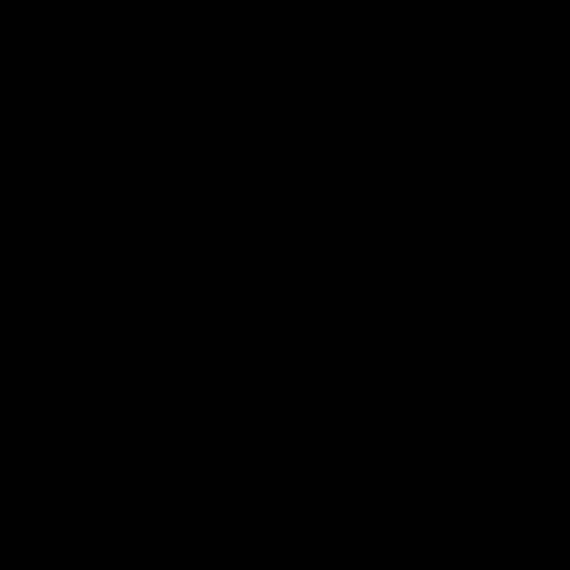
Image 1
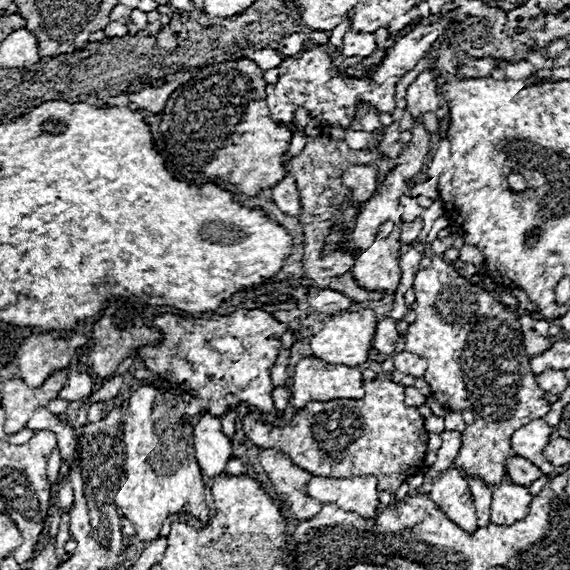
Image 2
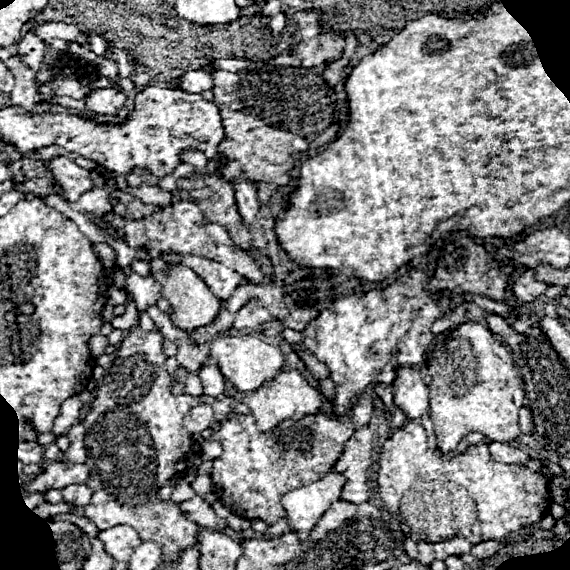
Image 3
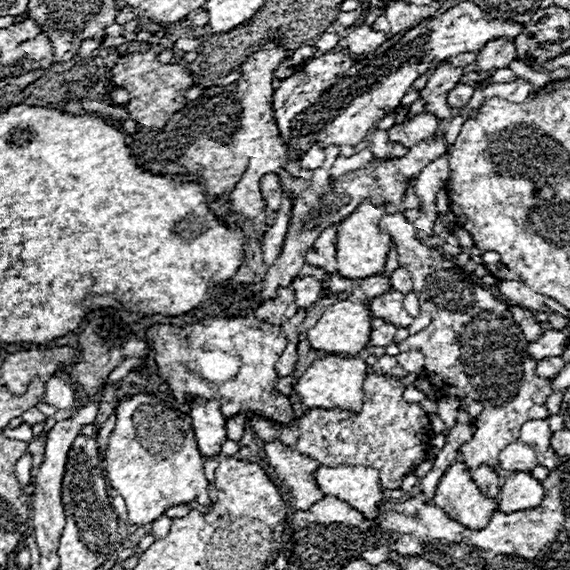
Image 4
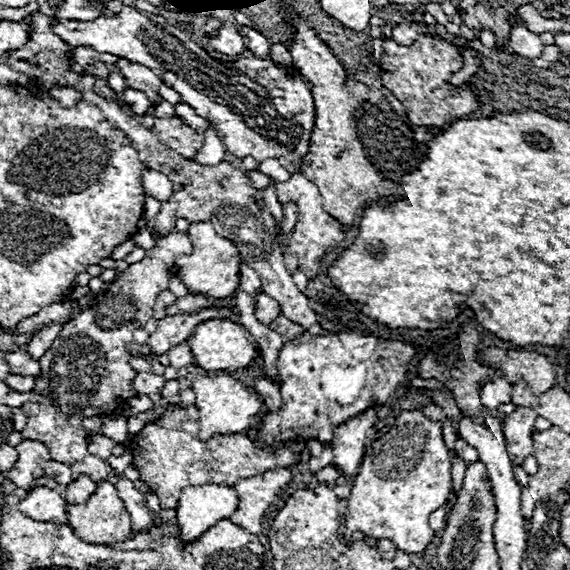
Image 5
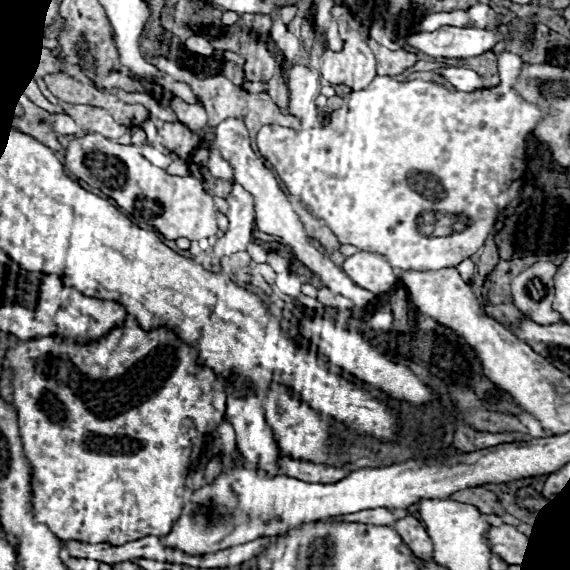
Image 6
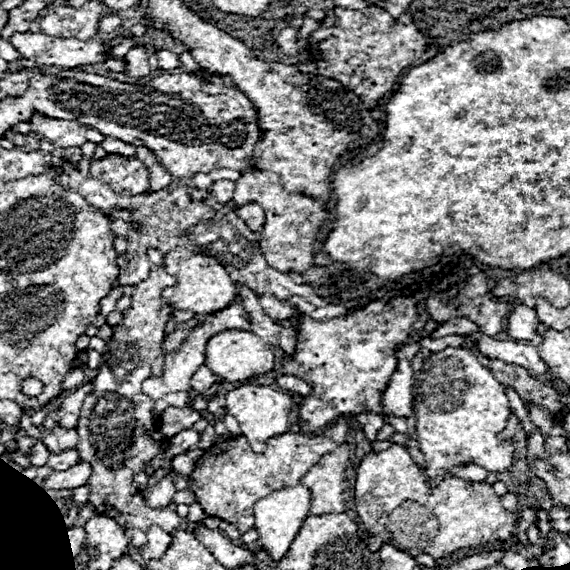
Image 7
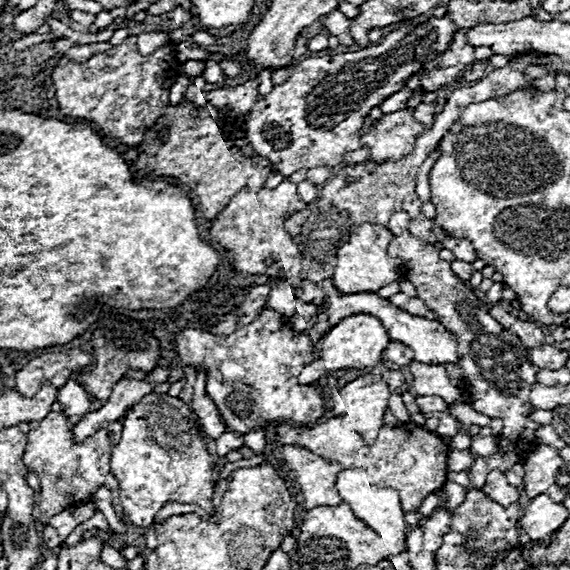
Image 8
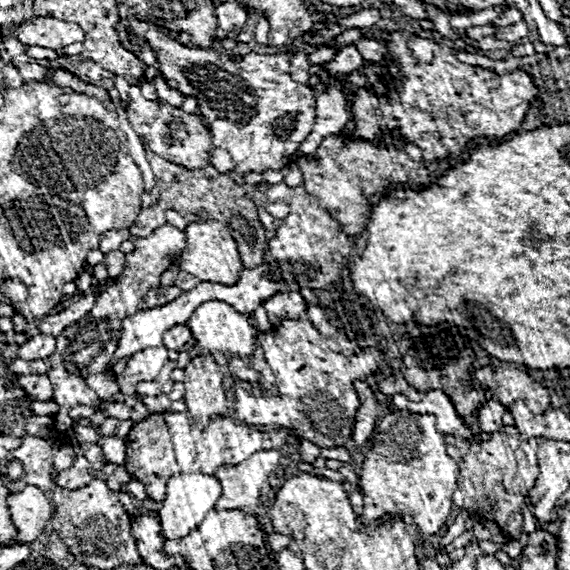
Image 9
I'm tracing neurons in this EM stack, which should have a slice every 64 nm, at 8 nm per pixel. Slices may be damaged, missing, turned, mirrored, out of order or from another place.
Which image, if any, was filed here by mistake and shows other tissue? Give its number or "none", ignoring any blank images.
6

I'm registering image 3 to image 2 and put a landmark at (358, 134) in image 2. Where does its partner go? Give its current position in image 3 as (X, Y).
(155, 180)

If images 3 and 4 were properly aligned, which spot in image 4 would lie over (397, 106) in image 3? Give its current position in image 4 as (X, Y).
(90, 171)

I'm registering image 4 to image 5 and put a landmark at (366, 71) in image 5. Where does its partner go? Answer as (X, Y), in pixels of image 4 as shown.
(213, 71)

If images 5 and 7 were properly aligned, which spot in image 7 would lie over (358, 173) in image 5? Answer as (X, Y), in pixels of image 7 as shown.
(310, 142)

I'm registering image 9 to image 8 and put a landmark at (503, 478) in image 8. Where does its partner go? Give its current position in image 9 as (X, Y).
(72, 465)

